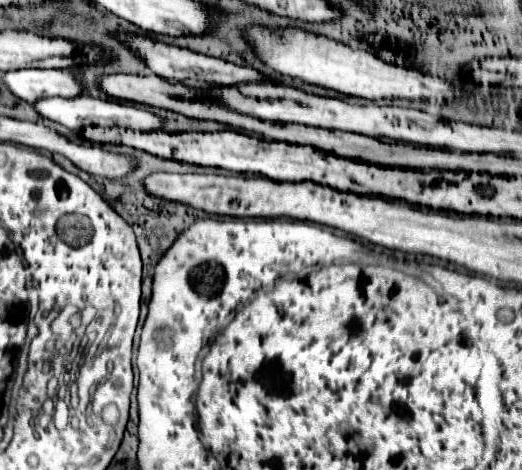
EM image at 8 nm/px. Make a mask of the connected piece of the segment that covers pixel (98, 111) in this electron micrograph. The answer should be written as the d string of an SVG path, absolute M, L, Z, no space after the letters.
M76 96L76 98L44 98L34 102L34 108L46 116L48 120L54 120L74 132L80 132L86 126L102 126L102 128L130 128L136 132L152 132L152 130L164 130L164 120L152 112L146 112L142 108L136 108L128 102L110 100L110 98L92 98L92 96Z

